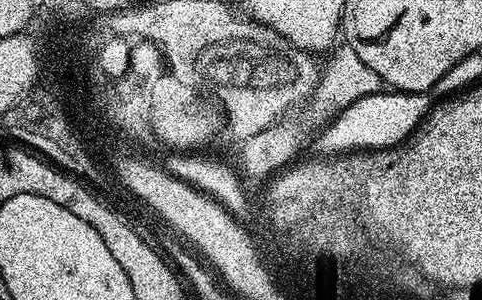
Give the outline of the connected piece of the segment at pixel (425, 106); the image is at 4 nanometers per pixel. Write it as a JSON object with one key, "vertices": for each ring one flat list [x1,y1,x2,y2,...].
{"vertices":[[381,91,358,99,358,103,346,107,329,120,332,122,321,131,315,152,321,158,327,158,351,153,353,150,384,149,397,145,412,136,420,127,421,121,428,116,434,105,432,96,431,92]]}

